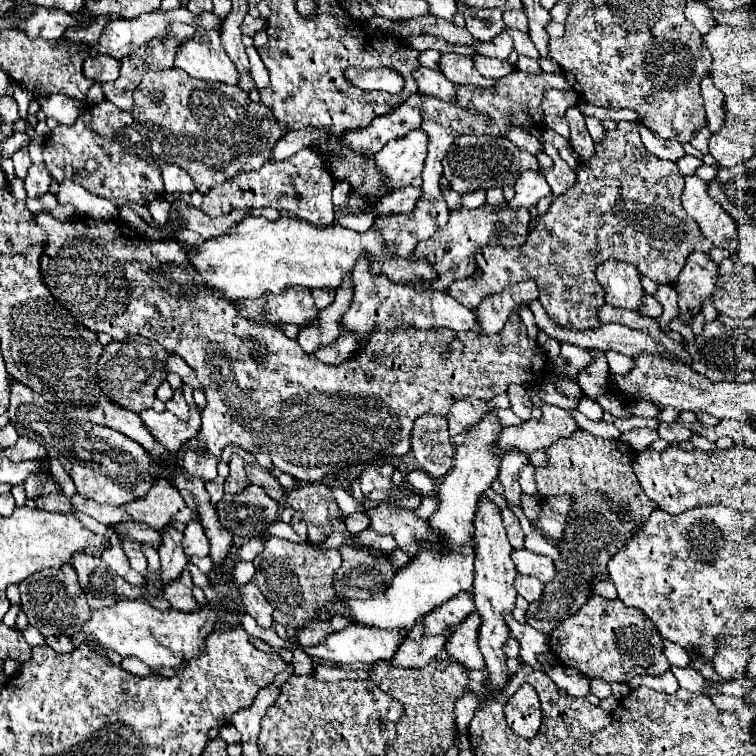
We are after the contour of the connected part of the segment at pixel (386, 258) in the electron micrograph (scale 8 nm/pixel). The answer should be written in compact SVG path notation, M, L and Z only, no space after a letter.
M246 217L240 223L232 225L224 235L210 237L200 245L186 247L186 257L190 261L190 267L194 267L194 271L202 277L204 285L214 297L238 301L256 299L266 291L280 293L294 285L308 289L336 289L344 273L352 271L356 257L362 251L368 251L372 255L372 273L384 273L396 283L414 283L420 279L436 277L436 273L424 259L390 255L374 229L368 229L368 233L356 233L344 229L338 223L318 227L288 217L280 217L272 223L264 217Z

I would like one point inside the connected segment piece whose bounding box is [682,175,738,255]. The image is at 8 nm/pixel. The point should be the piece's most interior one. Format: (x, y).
(717, 226)

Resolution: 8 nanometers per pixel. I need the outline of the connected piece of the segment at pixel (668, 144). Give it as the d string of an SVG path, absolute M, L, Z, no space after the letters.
M638 123L638 127L640 127L642 143L644 143L644 147L646 147L652 155L656 155L656 157L660 157L660 159L668 159L668 161L678 161L680 157L684 157L684 149L682 149L680 143L676 143L676 141L666 141L666 139L656 137L656 135L654 135L650 129L646 129L642 123Z

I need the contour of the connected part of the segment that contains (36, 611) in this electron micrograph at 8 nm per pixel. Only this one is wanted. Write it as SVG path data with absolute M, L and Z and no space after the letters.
M64 565L64 569L44 569L22 581L20 585L22 595L22 611L26 613L32 627L36 627L44 637L50 635L66 635L72 637L80 631L80 625L90 619L90 607L86 597L80 589L78 575L72 565Z

